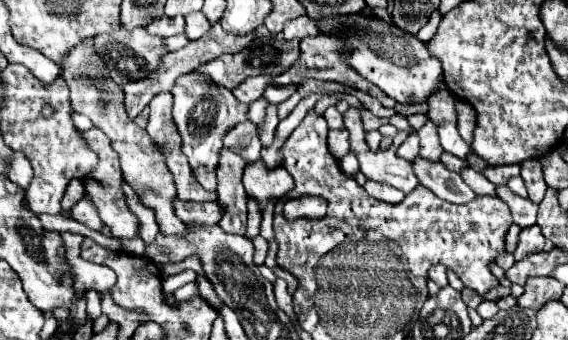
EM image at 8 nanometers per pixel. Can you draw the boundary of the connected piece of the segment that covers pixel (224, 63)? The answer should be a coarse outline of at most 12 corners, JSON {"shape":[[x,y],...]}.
{"shape":[[257,37],[247,49],[199,65],[213,85],[233,91],[253,75],[279,75],[299,41]]}

